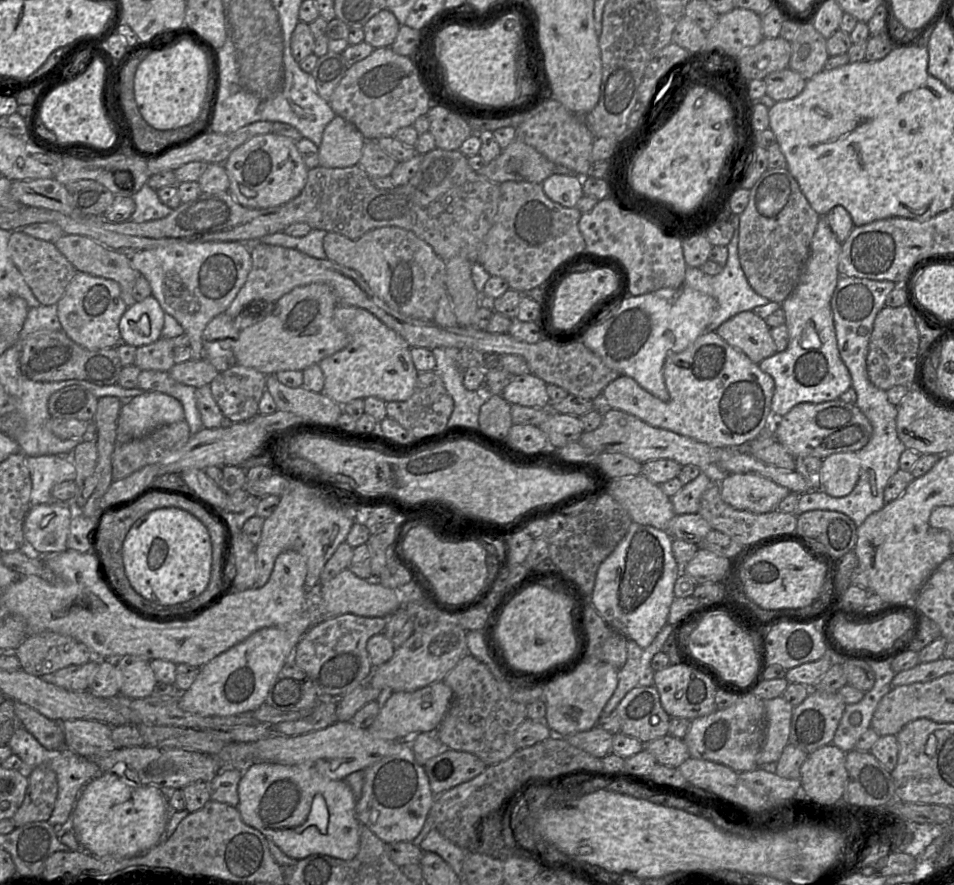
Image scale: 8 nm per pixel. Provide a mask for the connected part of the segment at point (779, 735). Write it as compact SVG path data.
M783 696L764 701L766 711L766 738L757 753L757 764L777 762L789 743L790 725L794 707Z

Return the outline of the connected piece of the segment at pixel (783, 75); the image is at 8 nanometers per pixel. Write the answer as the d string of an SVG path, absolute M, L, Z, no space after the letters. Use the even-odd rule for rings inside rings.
M786 68L768 74L764 81L766 83L766 94L778 102L798 96L804 89L807 80L799 73Z

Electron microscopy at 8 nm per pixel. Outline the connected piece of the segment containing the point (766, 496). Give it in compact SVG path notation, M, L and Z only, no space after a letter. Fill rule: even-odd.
M732 473L720 483L724 502L737 510L763 514L777 510L790 491L758 474Z

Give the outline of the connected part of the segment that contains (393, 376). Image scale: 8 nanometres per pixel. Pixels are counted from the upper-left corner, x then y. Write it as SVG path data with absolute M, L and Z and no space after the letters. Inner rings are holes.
M337 305L334 316L337 325L348 336L348 345L318 363L324 375L322 393L341 406L367 397L376 397L386 403L408 400L415 391L419 374L409 344L365 309Z

